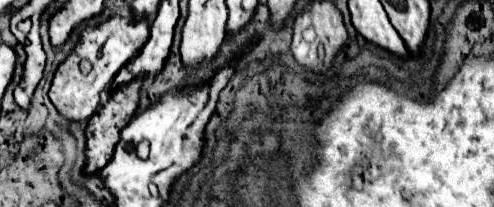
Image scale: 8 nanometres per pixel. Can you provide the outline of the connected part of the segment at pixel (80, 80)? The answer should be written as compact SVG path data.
M111 16L109 20L83 28L73 52L59 64L49 98L57 106L57 110L69 120L89 120L101 102L101 92L111 84L115 74L137 56L139 48L147 42L149 36L149 22L147 18L135 20L133 16Z

